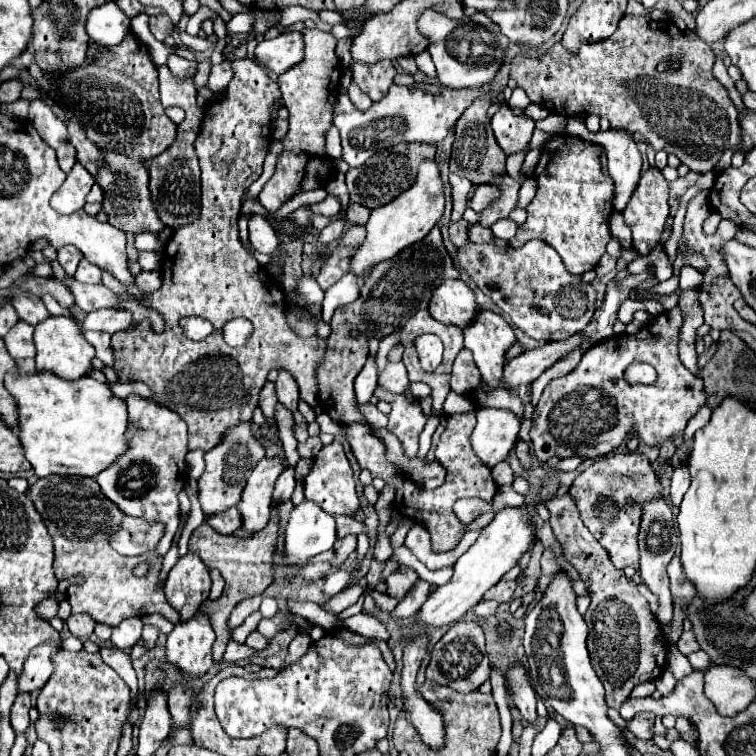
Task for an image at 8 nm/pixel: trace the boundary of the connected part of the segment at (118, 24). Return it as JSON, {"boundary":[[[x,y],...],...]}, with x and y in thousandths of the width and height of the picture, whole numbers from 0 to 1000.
{"boundary":[[[143,3],[119,16],[114,40],[122,53],[138,61],[153,61],[172,45],[172,24],[153,3]]]}

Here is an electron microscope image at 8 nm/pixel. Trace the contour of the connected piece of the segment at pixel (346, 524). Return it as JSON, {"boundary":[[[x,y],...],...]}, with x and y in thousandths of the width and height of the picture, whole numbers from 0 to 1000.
{"boundary":[[[442,683],[444,685],[444,696],[447,696],[447,712],[455,712],[460,706],[484,706],[484,693],[474,690],[471,685],[460,685],[460,683]]]}

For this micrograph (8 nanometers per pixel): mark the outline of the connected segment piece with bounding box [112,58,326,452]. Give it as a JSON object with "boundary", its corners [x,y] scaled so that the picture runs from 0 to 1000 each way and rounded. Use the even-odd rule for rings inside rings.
{"boundary":[[[323,77],[323,79],[310,79],[310,82],[307,82],[307,90],[310,90],[310,103],[304,106],[304,111],[302,111],[302,116],[299,116],[299,119],[302,119],[302,127],[294,130],[294,132],[288,132],[288,135],[283,135],[283,138],[270,148],[267,172],[265,172],[265,177],[262,177],[262,183],[259,183],[259,190],[257,190],[257,193],[259,193],[262,212],[265,212],[265,225],[267,225],[267,278],[265,278],[265,288],[262,288],[259,294],[249,296],[249,299],[235,302],[235,304],[230,307],[230,312],[222,317],[222,323],[220,323],[220,328],[217,328],[217,344],[214,344],[214,378],[212,378],[212,384],[198,386],[198,389],[193,389],[193,394],[190,394],[193,402],[198,402],[201,407],[206,407],[206,410],[217,418],[217,423],[220,423],[220,437],[217,437],[214,442],[206,442],[206,439],[198,434],[196,426],[188,426],[188,429],[183,429],[175,439],[161,437],[161,439],[148,442],[148,463],[151,463],[153,476],[164,476],[164,484],[167,484],[172,492],[177,492],[183,503],[188,503],[190,508],[196,508],[196,511],[204,516],[204,521],[206,521],[204,529],[206,529],[209,534],[217,534],[217,537],[228,540],[230,545],[235,545],[235,548],[246,556],[246,561],[249,561],[249,593],[251,593],[251,595],[267,593],[270,598],[280,595],[283,587],[291,587],[291,577],[296,577],[296,571],[299,571],[302,566],[310,566],[310,563],[317,561],[317,558],[333,556],[333,545],[336,545],[336,540],[341,537],[344,513],[349,511],[352,497],[354,497],[354,489],[360,489],[360,487],[376,487],[376,489],[386,492],[389,500],[392,500],[392,505],[394,505],[394,511],[397,511],[397,526],[399,526],[402,532],[407,532],[413,540],[418,540],[418,537],[421,537],[418,481],[426,476],[429,460],[431,460],[431,452],[429,452],[426,447],[421,447],[421,444],[397,447],[397,444],[392,444],[392,442],[384,437],[384,431],[378,429],[378,418],[376,418],[376,413],[378,413],[378,410],[376,410],[376,399],[378,399],[376,386],[373,386],[370,378],[357,368],[357,362],[323,331],[323,325],[320,325],[320,320],[317,320],[317,315],[315,315],[315,286],[317,286],[323,254],[325,254],[328,246],[331,246],[336,238],[341,238],[341,233],[347,230],[347,214],[349,214],[349,209],[352,209],[352,204],[354,204],[354,190],[357,190],[360,140],[370,132],[370,116],[368,116],[368,108],[357,106],[354,98],[352,98],[336,79],[328,79],[328,77]],[[246,418],[265,418],[265,421],[272,421],[272,423],[283,431],[283,439],[280,439],[278,444],[272,444],[270,450],[265,450],[265,452],[254,452],[251,447],[243,444],[243,437],[241,437],[241,431],[235,429],[235,423],[238,423],[238,421],[246,421]],[[310,421],[325,421],[325,423],[331,423],[333,431],[336,431],[336,437],[333,437],[333,442],[331,442],[331,447],[325,450],[323,458],[304,460],[304,458],[296,452],[294,434],[296,434],[299,426],[304,426],[304,423],[310,423]]]}

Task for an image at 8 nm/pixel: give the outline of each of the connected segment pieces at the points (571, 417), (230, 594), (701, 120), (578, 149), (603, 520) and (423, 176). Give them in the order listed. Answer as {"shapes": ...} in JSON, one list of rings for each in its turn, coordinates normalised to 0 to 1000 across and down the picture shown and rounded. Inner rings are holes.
{"shapes":[[[[889,407],[886,413],[876,413],[873,418],[852,429],[841,444],[825,442],[825,444],[810,444],[804,450],[791,452],[780,463],[775,463],[762,489],[757,489],[746,500],[735,500],[726,505],[709,537],[709,550],[704,553],[704,566],[701,566],[701,579],[706,587],[709,606],[717,611],[722,611],[730,603],[788,606],[788,603],[815,595],[817,587],[836,574],[841,574],[854,587],[876,587],[878,582],[889,582],[894,571],[902,571],[910,556],[934,534],[934,516],[931,516],[929,503],[923,503],[915,492],[910,492],[897,474],[899,431],[902,431],[902,418],[897,407]],[[836,479],[862,481],[870,495],[868,508],[857,508],[857,511],[831,508],[825,503],[825,489]]],[[[360,683],[354,696],[331,712],[286,706],[272,690],[267,690],[251,709],[249,728],[262,733],[265,741],[275,749],[275,754],[288,754],[298,767],[296,786],[287,794],[270,795],[263,804],[265,810],[275,812],[278,825],[286,836],[286,849],[280,854],[286,873],[294,870],[296,857],[304,848],[304,836],[299,823],[302,823],[307,804],[325,791],[344,788],[354,778],[354,772],[360,772],[360,738],[362,738],[362,722],[365,722],[365,704],[368,704],[368,685]]],[[[828,19],[807,50],[786,58],[770,58],[765,71],[754,71],[741,56],[714,77],[685,71],[677,79],[675,103],[683,106],[683,111],[698,124],[706,138],[720,140],[728,148],[735,148],[741,153],[802,153],[810,169],[828,169],[839,177],[849,177],[868,201],[881,198],[884,204],[897,206],[913,225],[931,230],[950,217],[952,206],[960,198],[979,193],[976,148],[963,130],[963,122],[942,101],[942,63],[929,53],[910,53],[902,45],[905,42],[886,24],[862,26],[860,21]],[[865,71],[873,74],[873,82],[881,74],[899,74],[899,93],[865,95]]],[[[733,180],[720,190],[706,235],[712,241],[712,254],[696,272],[698,291],[685,302],[675,325],[688,328],[698,317],[720,317],[741,336],[754,360],[772,362],[786,357],[810,315],[804,291],[812,278],[812,243],[794,214],[794,193],[757,180]]],[[[804,601],[804,606],[788,608],[775,619],[757,640],[754,653],[762,661],[772,696],[780,698],[783,709],[804,730],[815,751],[839,749],[844,751],[844,698],[847,698],[847,667],[868,661],[876,653],[860,608],[852,601]],[[836,656],[839,667],[828,669],[828,659]]],[[[561,212],[561,217],[556,217],[553,222],[550,241],[545,243],[545,249],[540,249],[540,254],[524,259],[519,270],[508,270],[489,280],[489,291],[484,296],[484,317],[466,339],[463,360],[479,362],[484,354],[516,344],[540,323],[558,317],[577,299],[585,283],[587,283],[587,243],[582,238],[579,217],[574,212]]]]}

